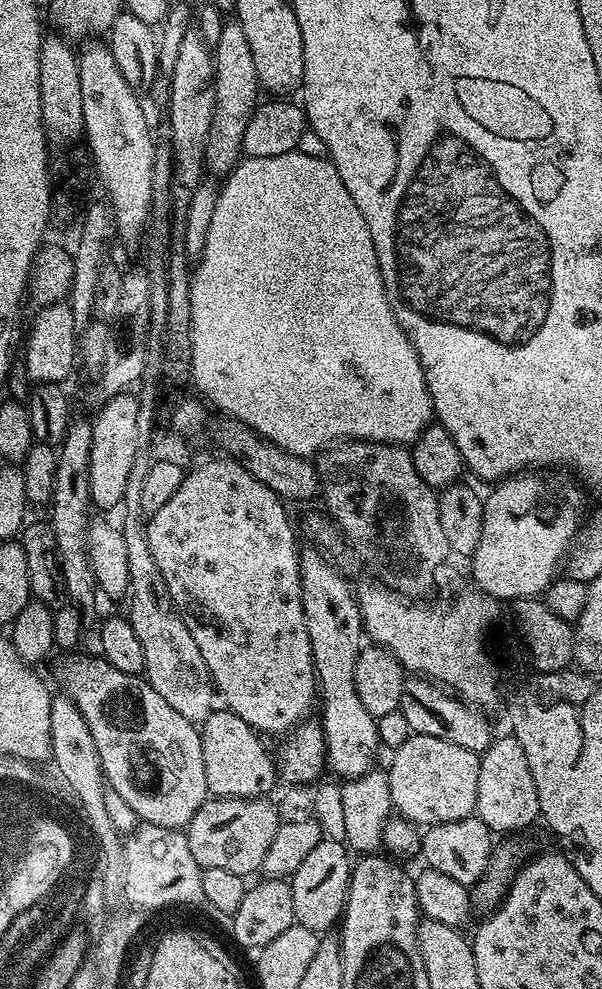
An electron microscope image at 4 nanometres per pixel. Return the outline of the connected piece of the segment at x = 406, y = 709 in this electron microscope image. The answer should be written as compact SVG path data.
M412 674L405 679L398 711L406 717L406 722L410 722L413 734L421 732L427 736L446 738L446 742L454 742L454 746L466 746L466 750L477 754L485 752L494 739L492 728L488 725L489 717L485 713L465 704L451 691L423 676Z

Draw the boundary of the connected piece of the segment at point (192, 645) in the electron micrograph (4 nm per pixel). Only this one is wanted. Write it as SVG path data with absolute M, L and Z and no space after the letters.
M158 564L154 566L152 578L130 578L128 619L142 646L145 679L178 714L192 723L203 723L213 711L212 700L216 698L208 667L183 617L162 608L157 592L165 593L165 579Z

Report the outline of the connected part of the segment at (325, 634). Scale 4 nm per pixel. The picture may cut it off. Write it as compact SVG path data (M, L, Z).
M304 548L300 554L300 597L306 630L312 647L312 666L316 670L316 683L318 685L318 710L320 717L318 723L324 731L324 759L327 771L333 772L333 777L358 777L373 767L377 762L376 748L381 747L380 739L376 733L375 719L362 706L354 686L354 670L356 659L360 656L362 647L362 621L360 618L360 601L354 588L348 585L348 580L319 552L316 548Z

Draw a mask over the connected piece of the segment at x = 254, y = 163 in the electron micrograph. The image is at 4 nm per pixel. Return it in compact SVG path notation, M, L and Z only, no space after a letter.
M287 152L286 154L274 154L274 158L244 158L237 163L231 172L227 173L223 181L218 198L218 206L214 206L214 219L210 221L210 230L206 234L206 246L202 254L198 257L197 266L191 273L192 285L190 286L190 334L192 335L192 367L190 369L190 380L196 383L196 388L201 392L209 405L213 404L216 408L221 408L225 417L238 420L240 423L250 426L260 436L265 436L271 444L276 444L284 448L290 454L295 456L315 457L321 450L329 447L333 442L343 442L345 440L373 440L379 444L399 444L401 446L411 445L417 438L424 433L425 428L433 423L434 413L432 410L432 399L428 393L428 387L424 381L424 371L420 365L418 354L414 346L406 338L402 326L394 318L394 310L390 310L390 302L386 298L386 290L382 282L382 270L378 266L378 254L374 250L374 238L370 238L370 230L366 230L366 218L354 206L354 198L350 198L350 190L342 186L342 178L338 178L338 170L333 166L331 159L328 158L310 158L310 154L301 152Z

